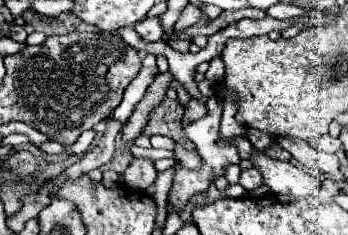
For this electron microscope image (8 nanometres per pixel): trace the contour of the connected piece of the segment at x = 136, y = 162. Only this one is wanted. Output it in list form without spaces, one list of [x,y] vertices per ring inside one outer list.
[[[132,159],[128,169],[124,171],[124,183],[134,191],[146,191],[156,179],[156,169],[152,159]]]

